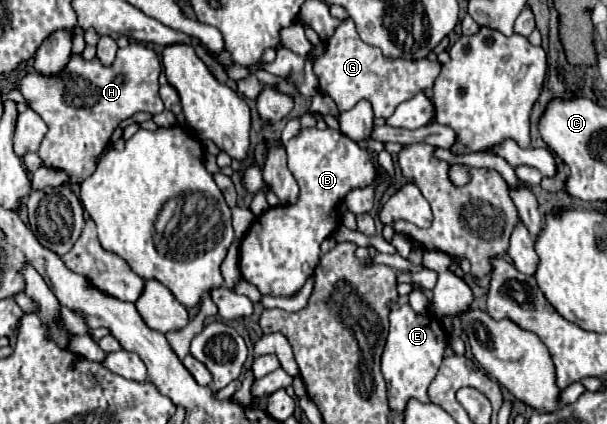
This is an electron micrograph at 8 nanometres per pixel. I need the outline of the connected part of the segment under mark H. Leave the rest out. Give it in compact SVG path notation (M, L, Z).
M131 40L129 46L119 48L111 66L101 66L97 58L83 60L81 54L73 54L59 76L27 72L17 88L49 126L49 134L39 148L43 166L63 170L67 174L65 184L81 184L89 178L95 172L97 156L109 146L113 130L117 130L125 118L141 110L151 114L165 110L159 98L161 70L157 52Z

